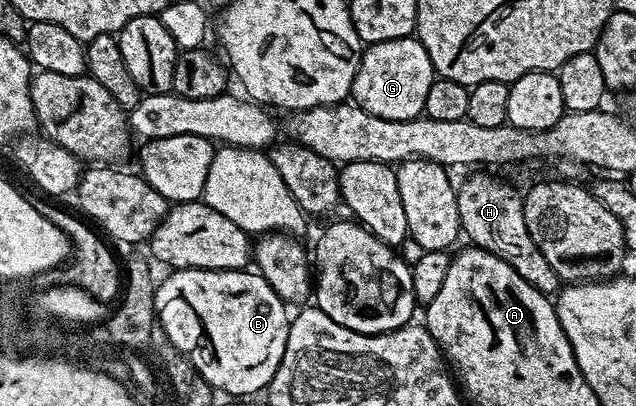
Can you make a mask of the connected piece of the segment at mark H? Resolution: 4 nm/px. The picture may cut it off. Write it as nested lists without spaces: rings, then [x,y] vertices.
[[[469,176],[457,188],[457,205],[459,206],[461,231],[466,237],[469,235],[473,239],[470,241],[476,247],[487,250],[491,254],[495,254],[503,262],[507,262],[507,266],[511,266],[511,270],[515,270],[515,274],[519,274],[519,278],[531,282],[531,286],[535,286],[535,290],[553,294],[562,287],[563,281],[551,268],[550,263],[543,258],[538,246],[535,246],[534,239],[527,232],[527,225],[523,218],[523,196],[520,191],[517,193],[515,189],[508,188],[505,184],[496,184],[493,180],[480,180],[477,176]]]

